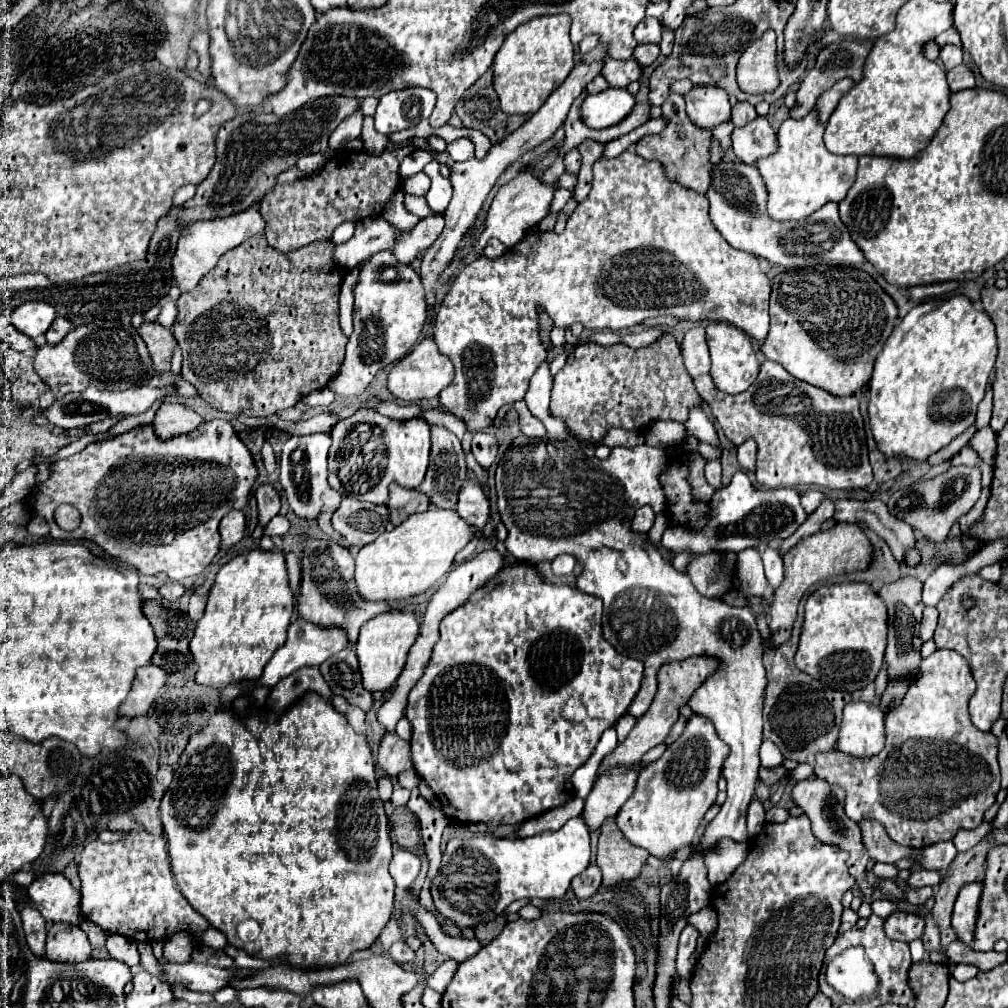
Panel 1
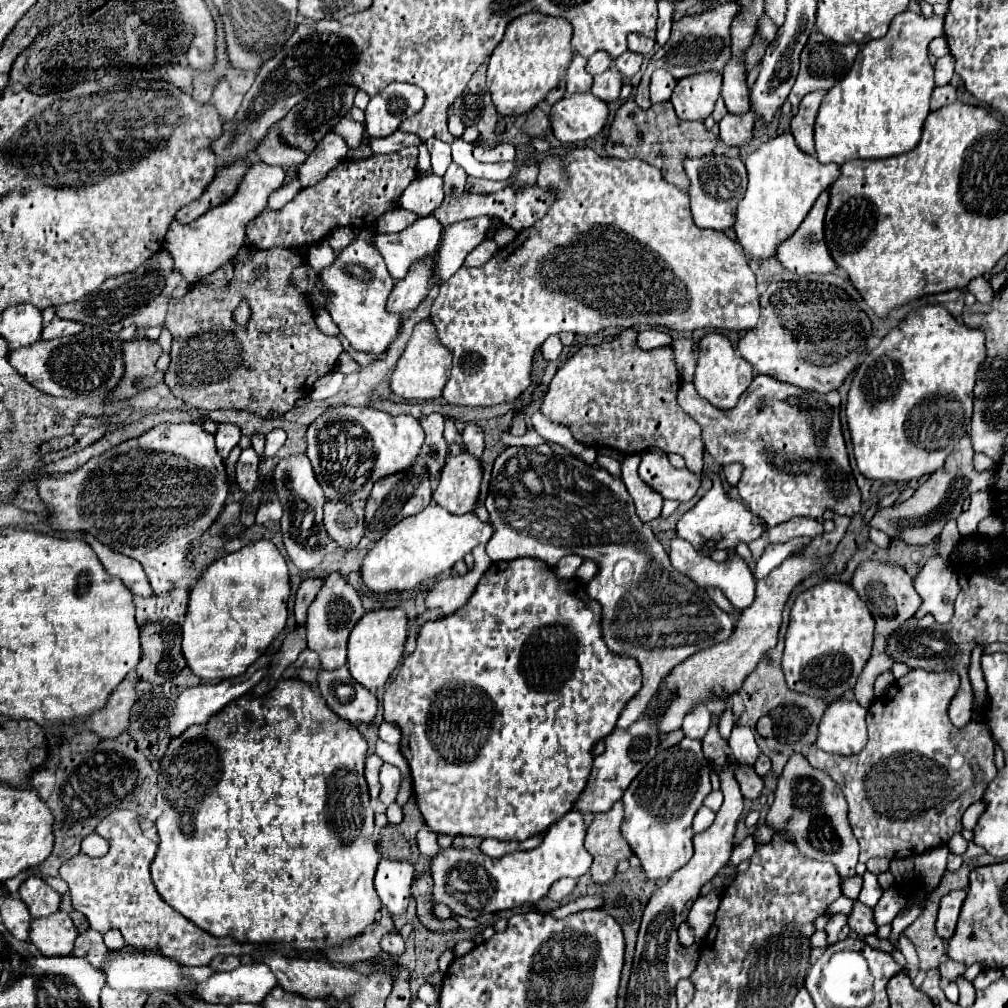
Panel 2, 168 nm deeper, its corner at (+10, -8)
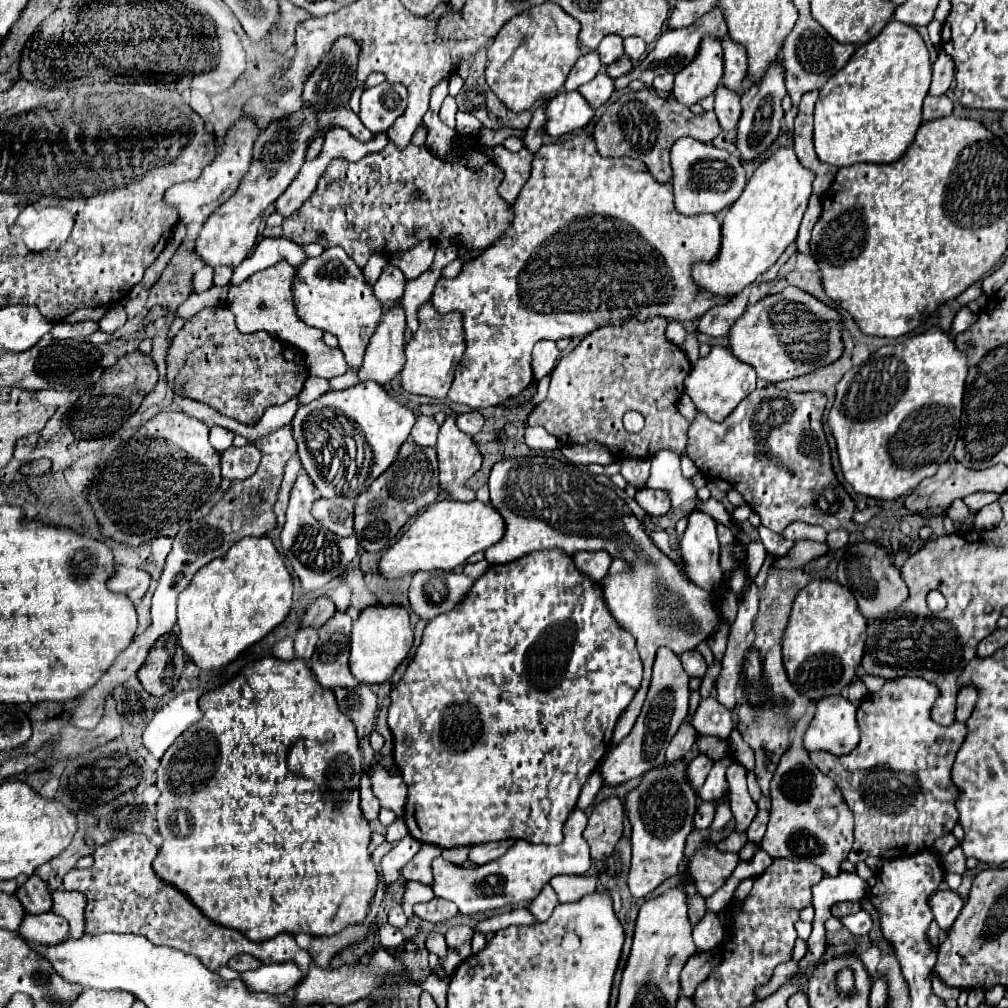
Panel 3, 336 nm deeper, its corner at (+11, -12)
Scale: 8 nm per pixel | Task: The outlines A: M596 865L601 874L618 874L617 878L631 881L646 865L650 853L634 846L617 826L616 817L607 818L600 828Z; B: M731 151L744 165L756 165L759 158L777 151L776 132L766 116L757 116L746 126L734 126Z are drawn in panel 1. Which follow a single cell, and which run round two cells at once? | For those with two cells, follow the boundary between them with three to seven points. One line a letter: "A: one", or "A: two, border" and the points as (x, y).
A: one
B: one

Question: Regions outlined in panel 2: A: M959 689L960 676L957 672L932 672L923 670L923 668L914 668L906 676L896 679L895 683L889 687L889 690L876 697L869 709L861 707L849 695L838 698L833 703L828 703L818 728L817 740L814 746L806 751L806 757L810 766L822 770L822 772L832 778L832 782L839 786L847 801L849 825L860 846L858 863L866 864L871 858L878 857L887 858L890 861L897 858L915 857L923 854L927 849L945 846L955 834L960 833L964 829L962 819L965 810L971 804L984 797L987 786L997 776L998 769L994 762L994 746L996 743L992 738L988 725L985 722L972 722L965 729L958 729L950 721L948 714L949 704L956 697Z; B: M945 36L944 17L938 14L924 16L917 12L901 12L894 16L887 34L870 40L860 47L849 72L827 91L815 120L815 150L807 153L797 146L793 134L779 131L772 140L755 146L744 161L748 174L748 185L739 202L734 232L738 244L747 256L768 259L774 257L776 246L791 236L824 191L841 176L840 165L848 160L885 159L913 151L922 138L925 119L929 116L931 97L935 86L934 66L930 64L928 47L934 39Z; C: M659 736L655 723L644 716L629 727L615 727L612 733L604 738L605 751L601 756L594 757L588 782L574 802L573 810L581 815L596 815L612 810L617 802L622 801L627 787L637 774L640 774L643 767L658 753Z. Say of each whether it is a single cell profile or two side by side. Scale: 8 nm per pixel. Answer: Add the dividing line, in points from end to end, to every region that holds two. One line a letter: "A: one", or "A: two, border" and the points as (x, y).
A: two, border (868, 709), (865, 715), (867, 741), (858, 753), (841, 755), (814, 746)
B: two, border (816, 153), (816, 157), (822, 162), (834, 162), (839, 165)
C: one

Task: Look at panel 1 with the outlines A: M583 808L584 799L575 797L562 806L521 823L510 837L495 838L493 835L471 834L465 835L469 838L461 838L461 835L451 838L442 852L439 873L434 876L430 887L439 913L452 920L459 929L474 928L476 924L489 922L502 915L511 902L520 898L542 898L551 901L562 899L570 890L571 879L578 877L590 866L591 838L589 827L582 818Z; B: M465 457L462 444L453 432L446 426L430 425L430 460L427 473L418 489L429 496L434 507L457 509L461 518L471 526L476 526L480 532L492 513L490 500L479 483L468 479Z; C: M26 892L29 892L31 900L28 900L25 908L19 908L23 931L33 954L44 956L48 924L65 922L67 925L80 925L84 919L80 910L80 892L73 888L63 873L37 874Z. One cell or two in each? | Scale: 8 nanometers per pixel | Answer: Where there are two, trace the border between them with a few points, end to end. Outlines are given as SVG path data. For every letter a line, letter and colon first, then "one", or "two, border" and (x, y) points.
A: two, border (581, 815), (571, 817), (559, 829), (543, 831), (522, 838), (517, 837), (515, 834)
B: two, border (467, 478), (457, 492), (456, 508)
C: two, border (28, 903), (40, 913), (49, 923)

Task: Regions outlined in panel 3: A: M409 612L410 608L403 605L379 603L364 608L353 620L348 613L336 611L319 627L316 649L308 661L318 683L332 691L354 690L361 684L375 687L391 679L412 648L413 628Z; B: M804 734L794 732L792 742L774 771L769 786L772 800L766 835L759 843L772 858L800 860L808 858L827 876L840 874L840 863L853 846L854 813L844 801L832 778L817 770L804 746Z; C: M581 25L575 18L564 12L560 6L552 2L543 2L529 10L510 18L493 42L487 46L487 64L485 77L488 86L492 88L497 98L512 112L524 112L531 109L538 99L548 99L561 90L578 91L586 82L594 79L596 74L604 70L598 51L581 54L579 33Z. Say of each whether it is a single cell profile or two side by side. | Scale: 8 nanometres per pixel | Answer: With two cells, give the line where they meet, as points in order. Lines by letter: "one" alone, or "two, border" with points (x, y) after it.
A: two, border (354, 620), (349, 637), (348, 666), (351, 673), (361, 683)
B: one
C: two, border (581, 54), (567, 73), (563, 89)

